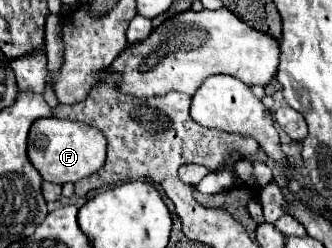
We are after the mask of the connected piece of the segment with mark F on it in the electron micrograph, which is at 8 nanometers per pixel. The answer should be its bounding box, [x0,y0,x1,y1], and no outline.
[27,119,107,183]

